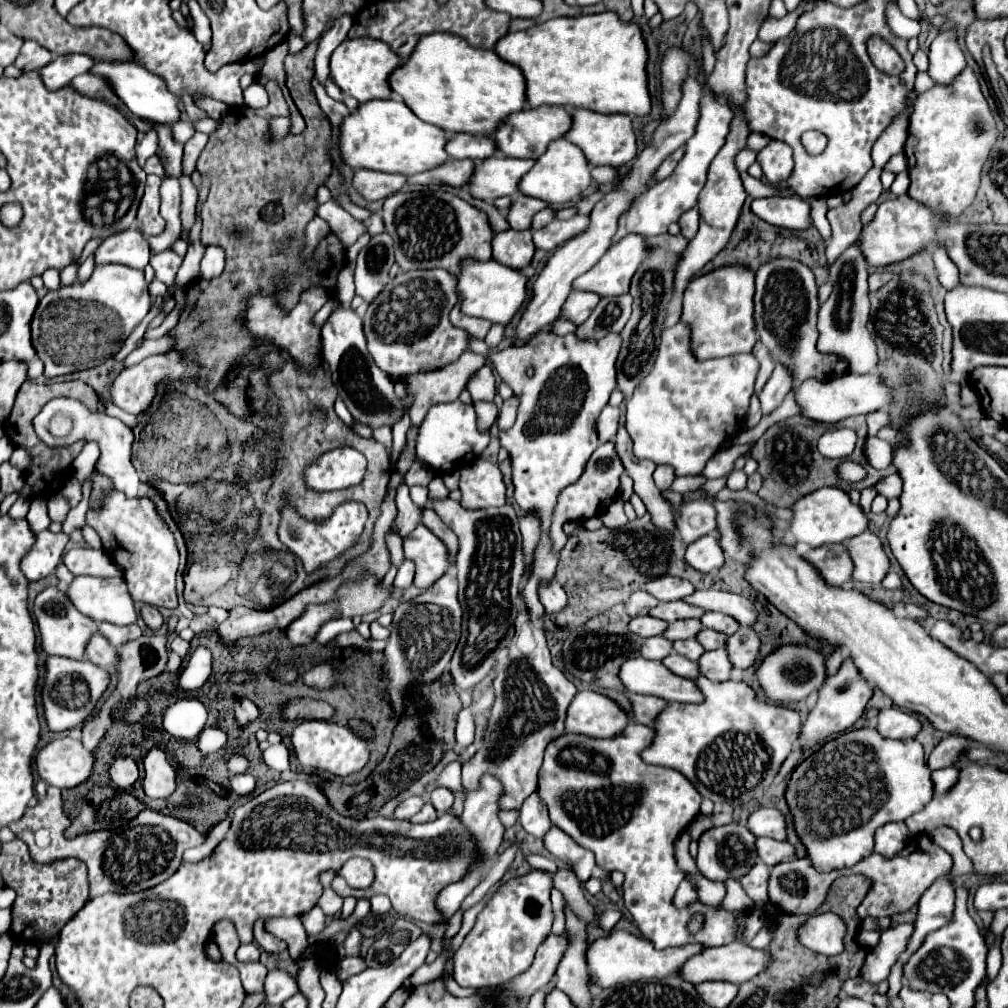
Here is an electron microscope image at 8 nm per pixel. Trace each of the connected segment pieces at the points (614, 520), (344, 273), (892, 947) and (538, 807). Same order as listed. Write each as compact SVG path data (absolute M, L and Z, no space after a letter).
M622 498L614 500L614 502L602 512L600 518L602 518L602 522L604 522L606 526L610 526L610 528L624 526L624 524L628 522L628 518L626 518L626 514L624 514L624 500L622 500Z
M348 264L344 270L340 270L338 274L338 284L336 284L336 298L342 302L342 304L350 304L352 296L354 296L354 280L352 280L352 274L354 274L354 264Z
M900 924L896 928L889 927L887 930L882 930L878 946L872 948L866 956L862 978L874 984L878 984L880 980L886 980L892 964L904 952L908 934L912 934L912 924Z
M536 792L530 794L526 798L526 802L522 804L518 822L522 824L522 828L528 834L532 834L536 838L544 838L544 834L552 828L550 818L548 818L548 810L544 810L544 804L540 802L540 798L538 798Z

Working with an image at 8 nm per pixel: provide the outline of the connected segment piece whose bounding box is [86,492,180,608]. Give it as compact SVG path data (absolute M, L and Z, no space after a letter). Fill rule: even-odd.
M114 492L112 496L106 498L104 510L102 512L88 512L88 524L100 534L104 550L110 554L112 560L118 562L124 568L124 580L128 584L128 592L136 602L146 602L152 606L164 606L164 608L176 608L178 606L178 596L176 596L176 572L178 572L178 546L174 540L174 534L166 526L166 522L160 518L156 512L156 504L152 498L142 496L142 498L124 498L124 494ZM110 530L114 534L114 548L110 548Z

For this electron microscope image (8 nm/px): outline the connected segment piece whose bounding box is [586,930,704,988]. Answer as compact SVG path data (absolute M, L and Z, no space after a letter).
M624 930L610 932L604 938L594 940L586 948L586 966L588 966L588 984L598 986L598 988L610 988L620 982L634 982L634 980L644 980L644 978L666 978L674 976L678 968L694 954L704 950L702 946L680 946L680 948L666 948L666 950L656 950L652 942L644 940L642 936L634 936Z

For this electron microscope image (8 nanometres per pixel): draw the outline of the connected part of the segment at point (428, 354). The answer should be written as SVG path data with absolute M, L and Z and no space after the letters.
M412 270L398 274L394 280L390 280L384 286L384 290L368 304L364 316L364 336L368 342L368 352L372 354L376 366L382 372L386 372L392 378L398 378L404 374L438 370L458 360L458 356L468 348L466 342L468 334L464 330L454 328L448 320L448 312L458 302L454 286L456 286L456 276L448 274L446 270Z

